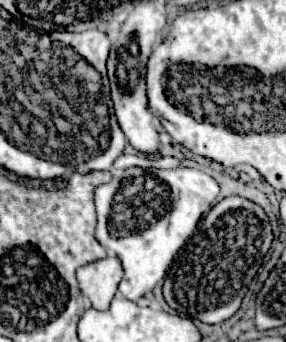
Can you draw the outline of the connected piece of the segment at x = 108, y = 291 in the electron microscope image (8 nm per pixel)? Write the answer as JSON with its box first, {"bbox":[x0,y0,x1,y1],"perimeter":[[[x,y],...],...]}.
{"bbox":[77,255,123,311],"perimeter":[[[107,255],[99,261],[79,267],[77,279],[81,293],[91,301],[91,305],[99,311],[105,311],[117,293],[119,281],[123,279],[123,267],[115,255]]]}

